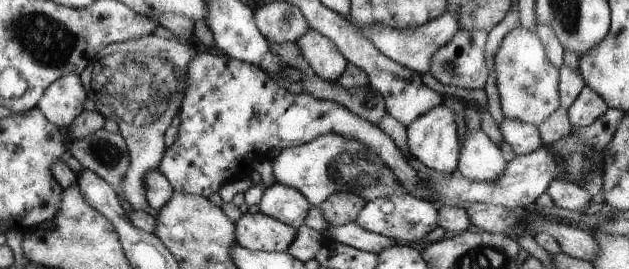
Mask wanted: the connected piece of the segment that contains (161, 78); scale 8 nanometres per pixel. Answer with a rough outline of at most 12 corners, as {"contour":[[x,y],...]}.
{"contour":[[151,33],[106,45],[81,83],[117,122],[130,164],[122,196],[156,214],[159,167],[186,69],[201,48]]}

